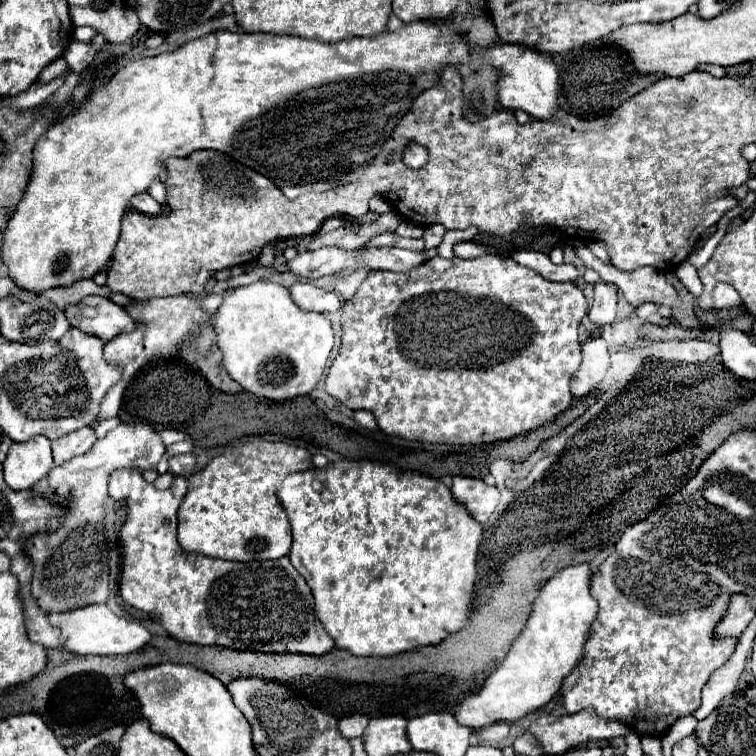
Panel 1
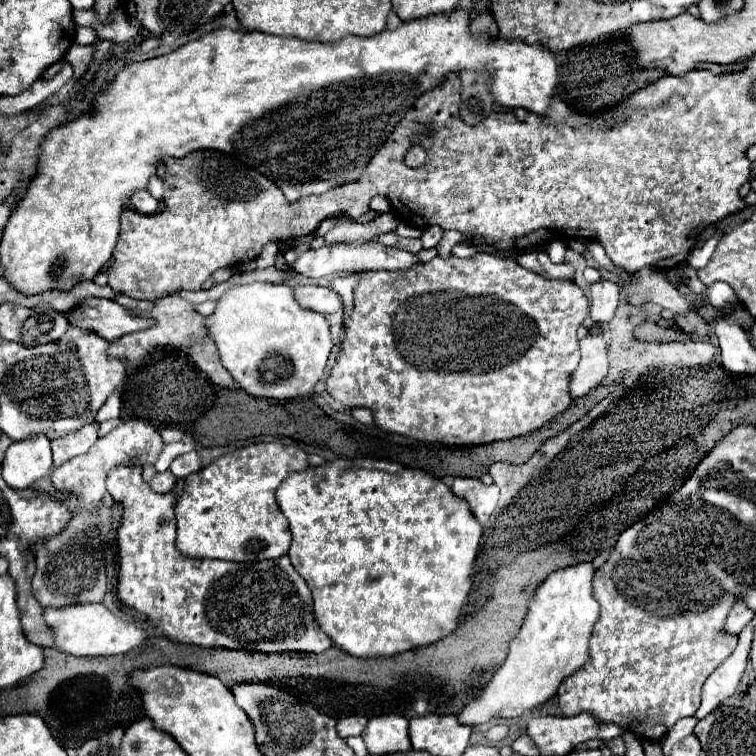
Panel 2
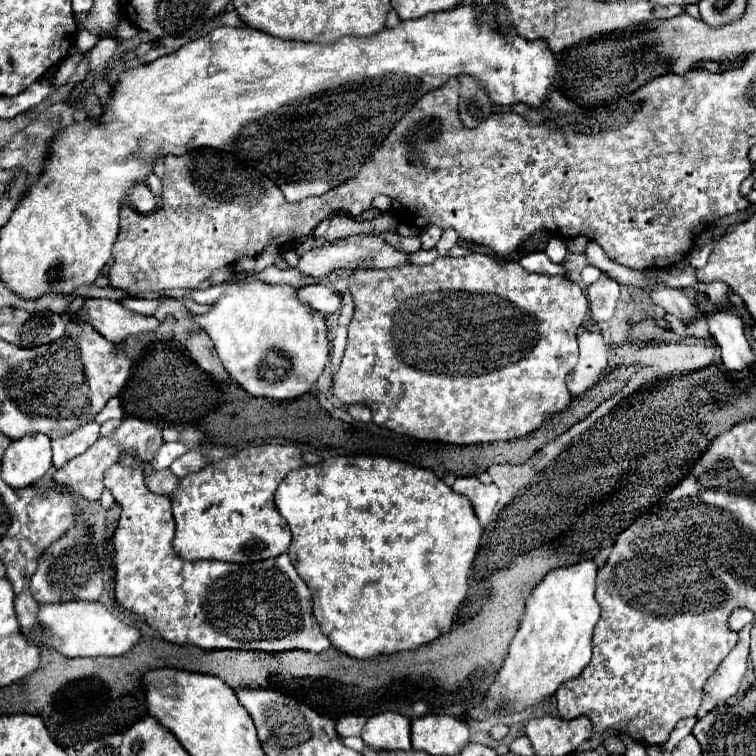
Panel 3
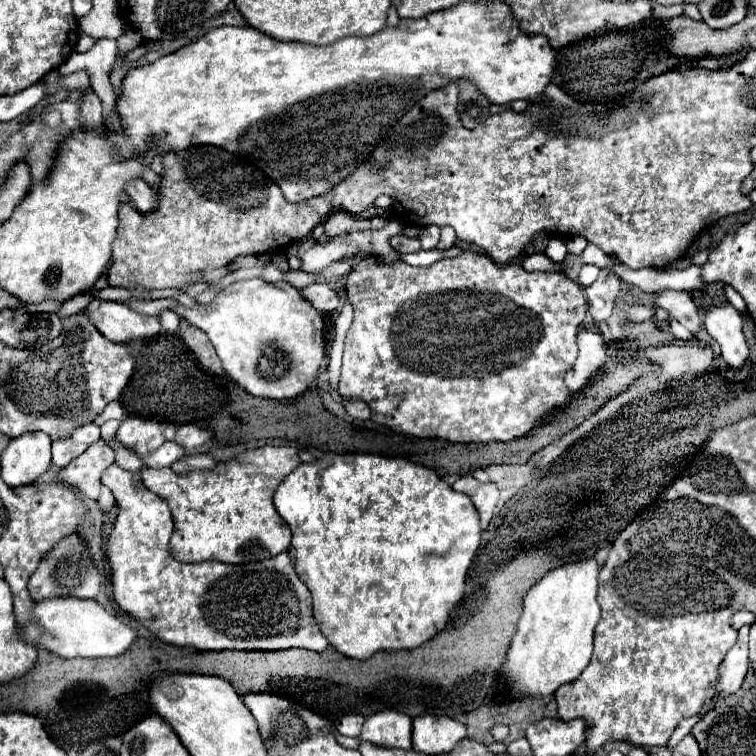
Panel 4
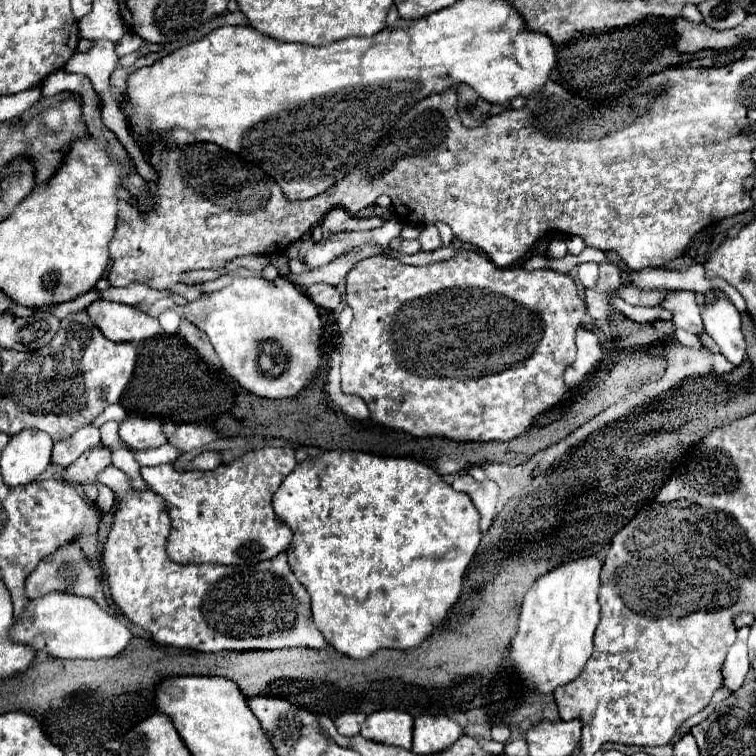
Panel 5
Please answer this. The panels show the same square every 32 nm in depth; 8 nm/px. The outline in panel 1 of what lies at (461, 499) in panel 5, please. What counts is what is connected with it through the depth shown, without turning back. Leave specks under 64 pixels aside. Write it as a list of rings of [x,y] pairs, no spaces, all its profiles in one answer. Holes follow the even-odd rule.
[[[340,460],[332,462],[326,468],[312,468],[306,472],[296,472],[290,474],[282,488],[278,490],[278,498],[286,508],[288,520],[292,524],[292,550],[290,550],[290,560],[292,566],[304,576],[306,584],[310,586],[314,594],[314,604],[316,604],[316,614],[322,620],[324,628],[328,630],[330,636],[334,636],[334,642],[338,648],[352,652],[354,656],[394,656],[400,652],[408,652],[420,646],[430,646],[442,642],[448,634],[458,632],[464,628],[466,620],[470,618],[472,610],[472,592],[474,592],[474,582],[478,576],[478,546],[482,540],[482,526],[472,520],[456,500],[452,500],[450,488],[442,484],[436,478],[422,476],[418,472],[402,472],[394,466],[388,464],[376,464],[368,460]]]

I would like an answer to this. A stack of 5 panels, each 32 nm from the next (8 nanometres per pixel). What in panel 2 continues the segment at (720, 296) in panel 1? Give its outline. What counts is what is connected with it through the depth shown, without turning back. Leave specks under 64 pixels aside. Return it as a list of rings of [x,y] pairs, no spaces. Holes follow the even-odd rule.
[[[716,282],[710,290],[708,290],[708,296],[710,296],[710,302],[714,308],[734,308],[738,306],[738,296],[736,292],[732,290],[730,284],[724,284],[724,282]]]

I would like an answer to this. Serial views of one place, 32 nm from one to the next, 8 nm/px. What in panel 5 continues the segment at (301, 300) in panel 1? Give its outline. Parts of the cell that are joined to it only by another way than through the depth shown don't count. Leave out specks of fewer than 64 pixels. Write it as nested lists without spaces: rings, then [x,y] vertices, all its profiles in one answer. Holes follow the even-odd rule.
[[[314,284],[308,286],[304,292],[318,308],[324,310],[336,310],[342,306],[342,292],[338,288],[332,288],[330,284]]]

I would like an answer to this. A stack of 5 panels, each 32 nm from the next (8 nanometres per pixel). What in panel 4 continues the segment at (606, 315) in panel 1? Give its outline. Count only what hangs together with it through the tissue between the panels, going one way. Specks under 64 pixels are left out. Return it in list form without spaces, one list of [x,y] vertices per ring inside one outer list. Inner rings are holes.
[[[600,270],[600,278],[586,288],[588,308],[594,322],[604,322],[612,316],[616,300],[620,296],[620,280],[610,270]]]

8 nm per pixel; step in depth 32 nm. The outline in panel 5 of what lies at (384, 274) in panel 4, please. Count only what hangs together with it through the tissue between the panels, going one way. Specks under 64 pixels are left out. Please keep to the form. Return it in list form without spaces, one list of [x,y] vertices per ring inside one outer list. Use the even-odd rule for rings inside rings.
[[[458,252],[450,260],[434,262],[430,266],[408,266],[396,258],[388,260],[388,256],[372,256],[358,262],[346,276],[346,302],[354,310],[354,320],[344,334],[342,348],[342,392],[360,396],[368,408],[370,418],[386,428],[400,430],[418,438],[440,436],[456,442],[490,442],[490,440],[512,440],[526,432],[536,416],[548,412],[556,404],[560,404],[568,392],[562,376],[566,368],[576,360],[576,328],[580,326],[586,314],[586,302],[582,298],[576,282],[562,272],[554,270],[532,270],[526,272],[522,266],[506,266],[498,268],[488,256],[478,252]]]

